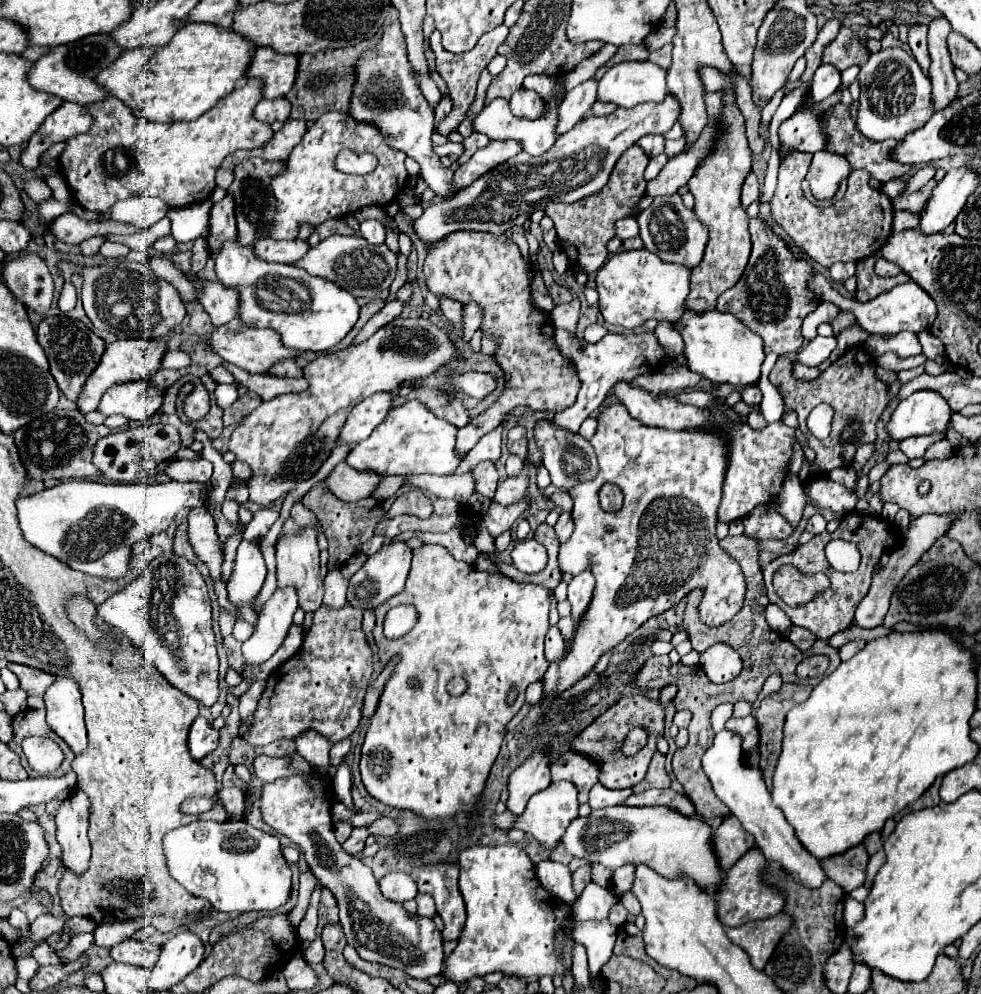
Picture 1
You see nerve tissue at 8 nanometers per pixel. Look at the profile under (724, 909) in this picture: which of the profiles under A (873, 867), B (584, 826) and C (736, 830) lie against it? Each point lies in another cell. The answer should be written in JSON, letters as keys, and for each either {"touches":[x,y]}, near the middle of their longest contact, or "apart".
{"A":"apart","B":{"touches":[719,883]},"C":{"touches":[738,860]}}

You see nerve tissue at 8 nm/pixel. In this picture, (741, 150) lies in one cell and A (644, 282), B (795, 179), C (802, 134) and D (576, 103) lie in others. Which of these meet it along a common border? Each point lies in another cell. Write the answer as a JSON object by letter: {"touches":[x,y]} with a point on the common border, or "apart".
{"A":{"touches":[689,289]},"B":"apart","C":"apart","D":"apart"}

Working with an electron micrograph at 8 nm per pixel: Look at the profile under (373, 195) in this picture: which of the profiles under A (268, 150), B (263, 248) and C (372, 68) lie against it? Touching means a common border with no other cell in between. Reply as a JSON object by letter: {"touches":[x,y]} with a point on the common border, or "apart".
{"A":{"touches":[298,143]},"B":{"touches":[281,239]},"C":{"touches":[379,132]}}

